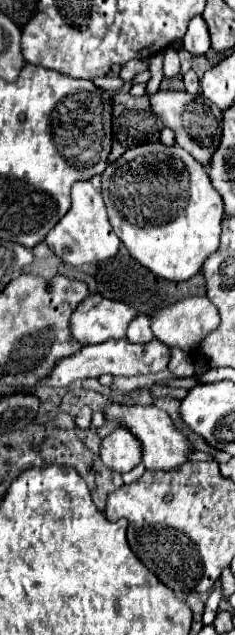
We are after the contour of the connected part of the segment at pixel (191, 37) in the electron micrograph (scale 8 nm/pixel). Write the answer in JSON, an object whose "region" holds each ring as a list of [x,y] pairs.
{"region":[[[202,16],[192,18],[182,44],[194,58],[204,56],[210,50],[210,36],[208,36],[208,28],[206,28],[206,22]]]}

